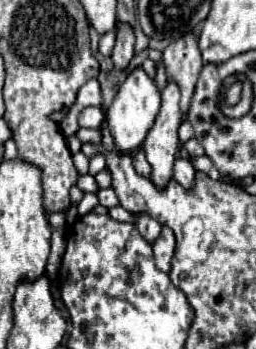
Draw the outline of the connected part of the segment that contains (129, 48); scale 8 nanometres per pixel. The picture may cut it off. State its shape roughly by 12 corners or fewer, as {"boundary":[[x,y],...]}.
{"boundary":[[130,23],[116,25],[112,61],[126,69],[134,55]]}

